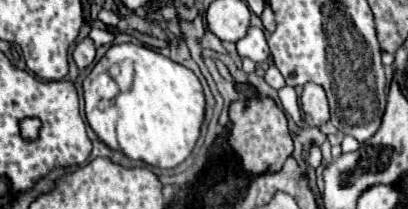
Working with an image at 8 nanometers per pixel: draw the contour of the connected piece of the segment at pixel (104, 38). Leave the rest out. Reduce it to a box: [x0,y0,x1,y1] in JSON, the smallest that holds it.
[88,28,114,48]

